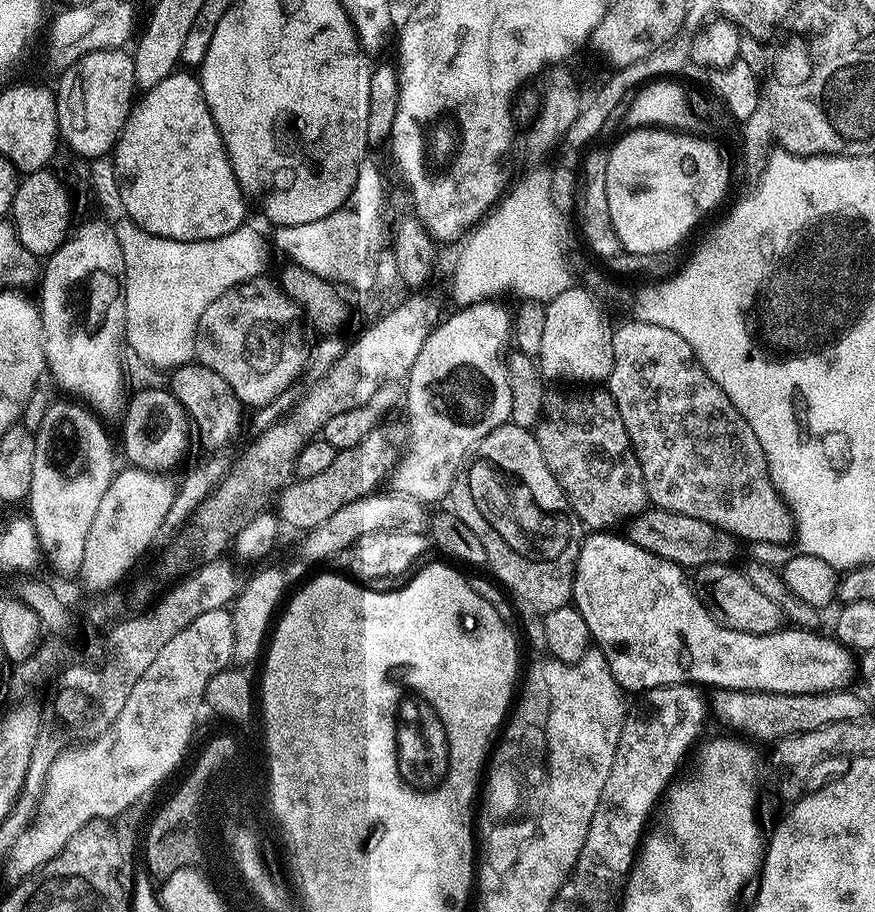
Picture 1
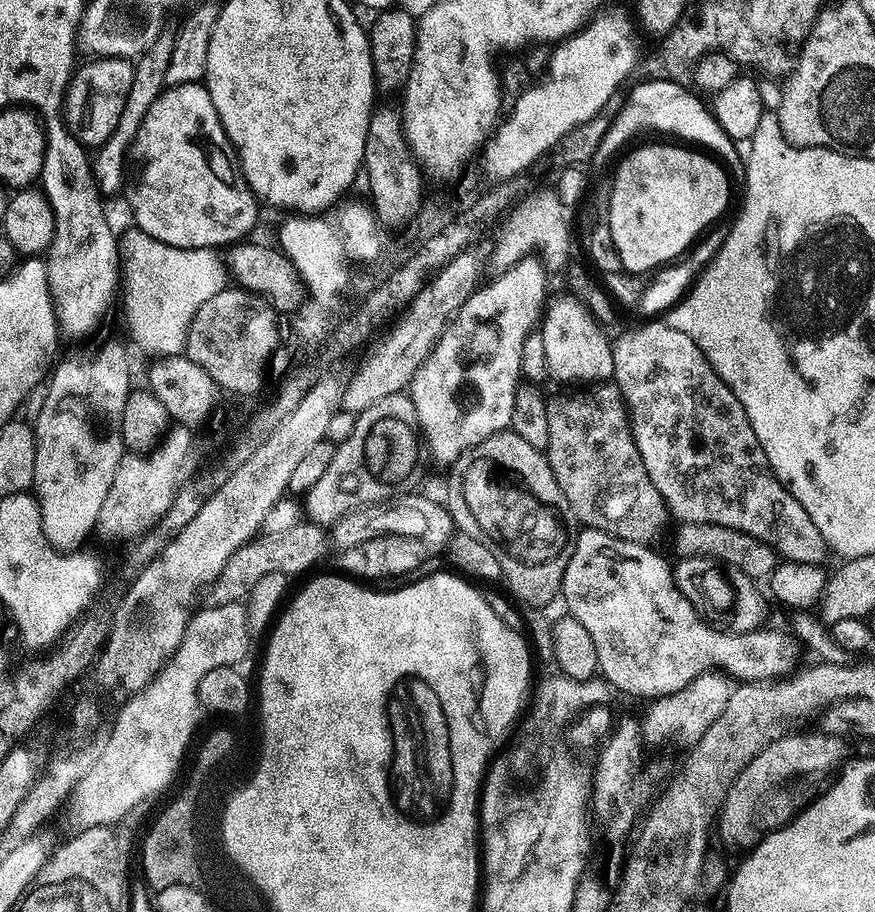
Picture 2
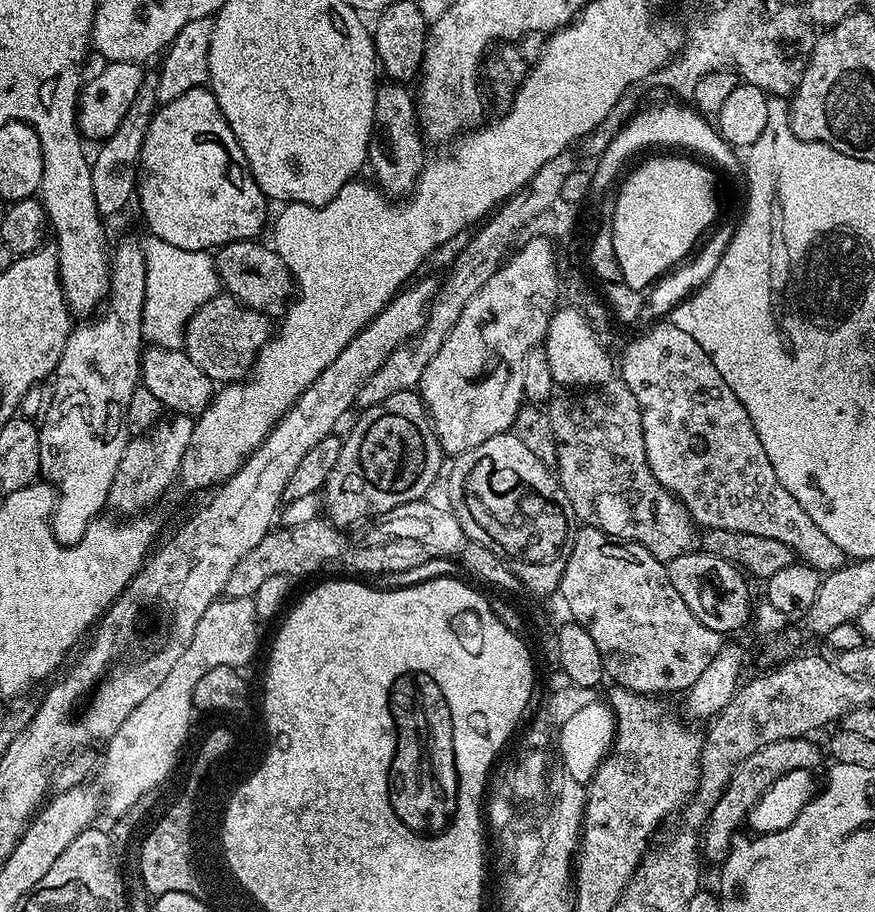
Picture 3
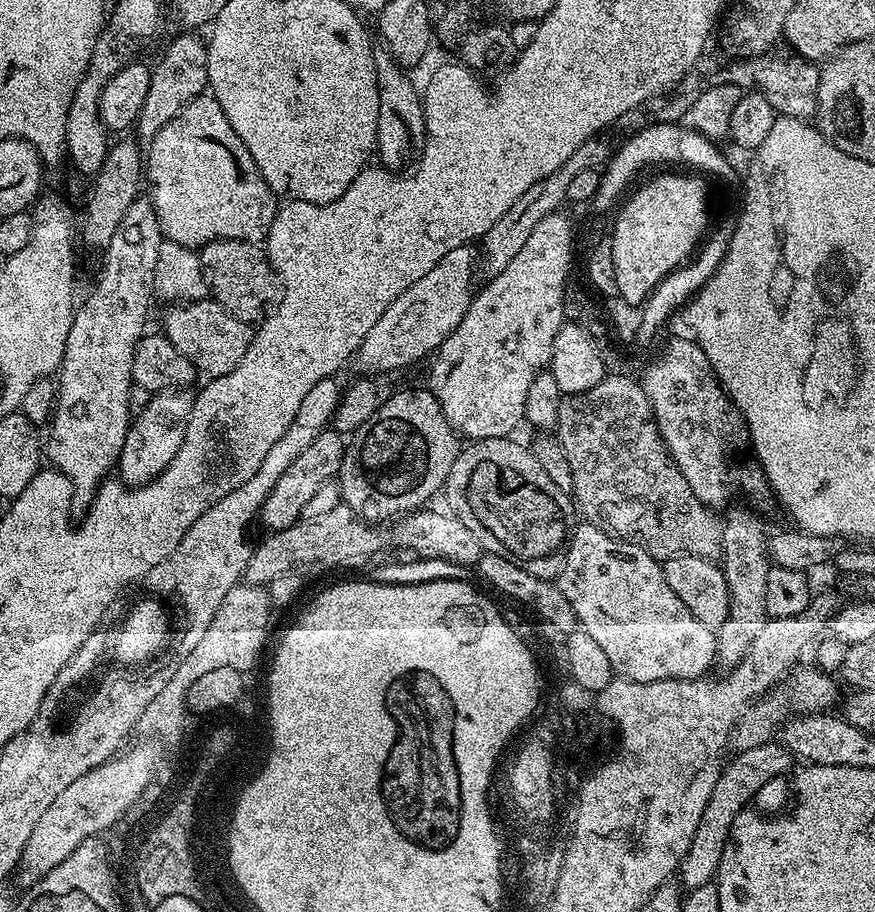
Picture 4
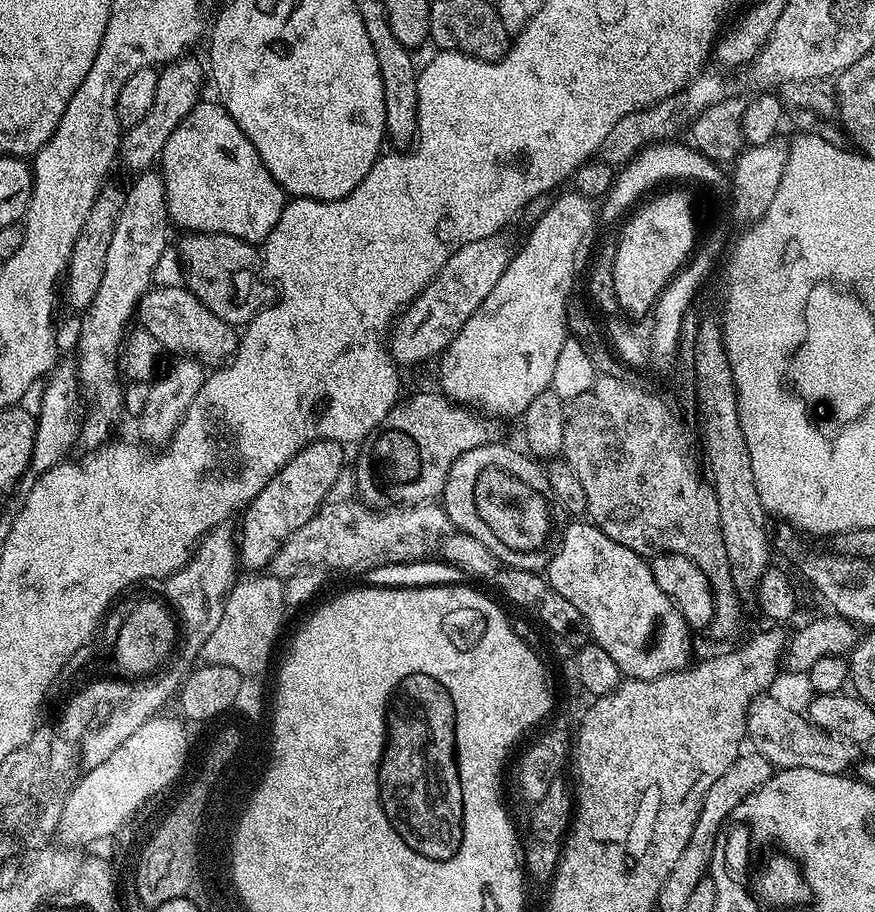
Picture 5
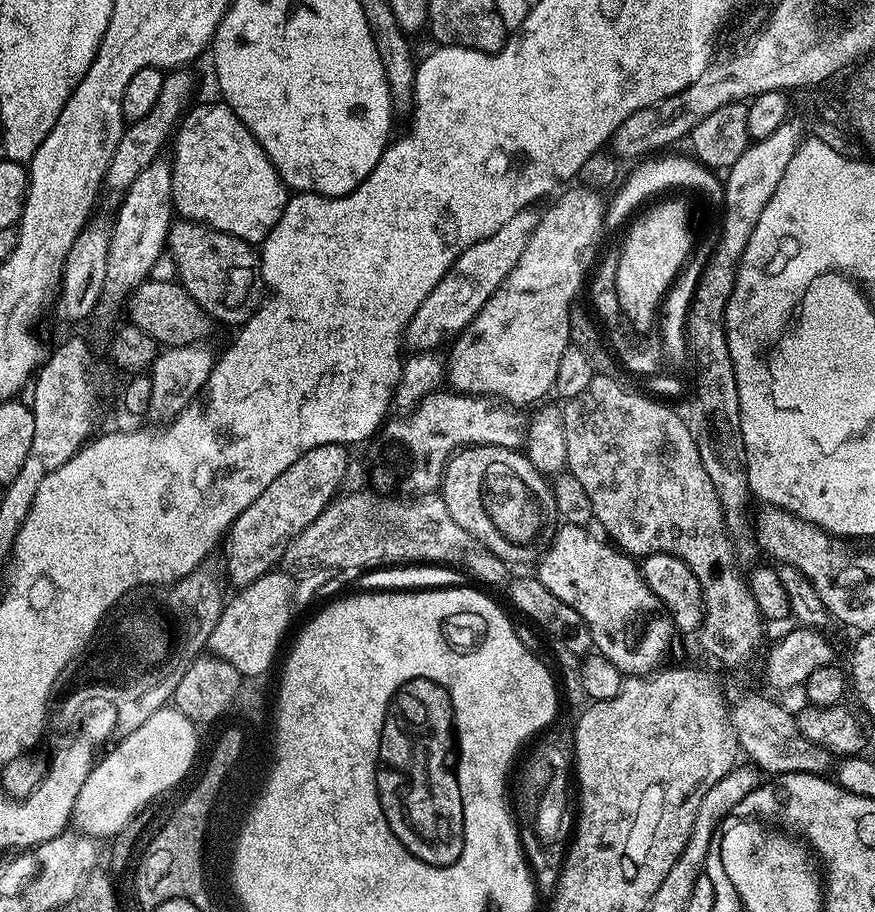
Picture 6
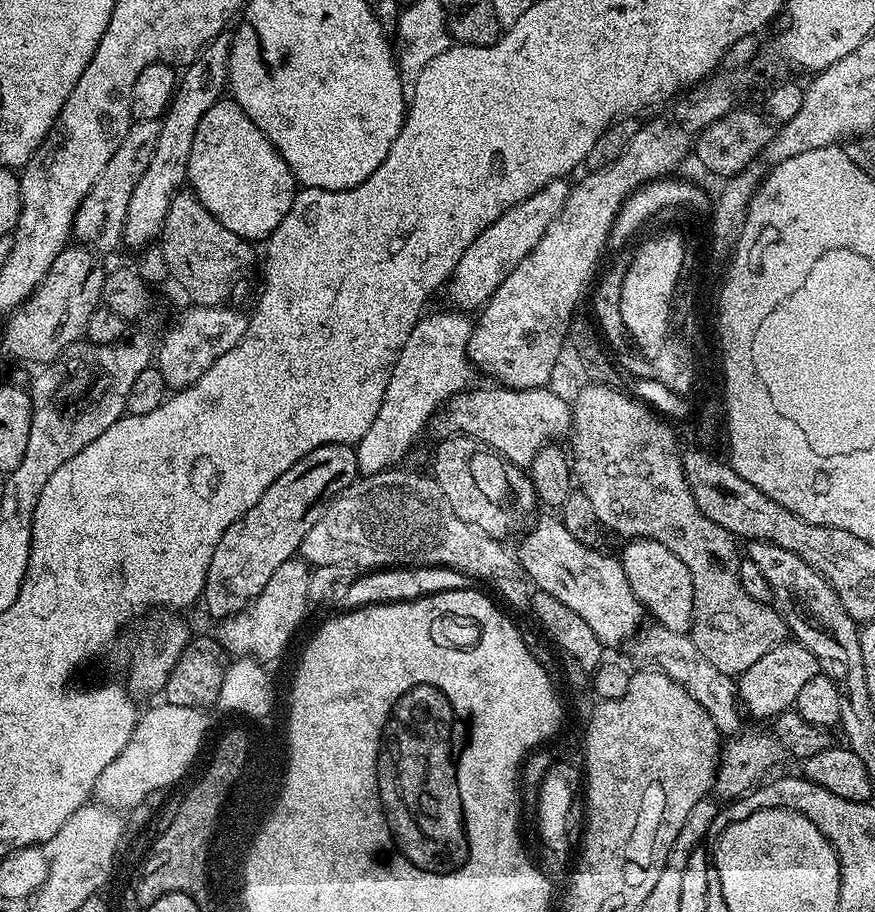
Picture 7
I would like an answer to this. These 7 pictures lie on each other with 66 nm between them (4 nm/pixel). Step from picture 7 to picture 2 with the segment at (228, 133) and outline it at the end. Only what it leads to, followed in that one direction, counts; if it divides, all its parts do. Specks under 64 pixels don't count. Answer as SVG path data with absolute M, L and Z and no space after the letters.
M203 83L174 84L165 87L164 93L154 98L154 106L146 110L146 118L142 118L142 126L138 126L138 134L134 138L132 149L128 151L128 160L130 161L130 175L126 180L126 193L128 192L128 208L136 219L133 220L135 227L150 234L150 238L158 238L158 242L166 242L166 246L220 250L223 249L223 244L230 246L247 237L244 235L255 226L256 219L260 216L261 205L258 203L258 198L252 193L252 188L246 182L244 175L240 173L240 160L236 157L236 148L230 142L226 130L222 130L218 110L214 110L214 102L210 102L210 94Z

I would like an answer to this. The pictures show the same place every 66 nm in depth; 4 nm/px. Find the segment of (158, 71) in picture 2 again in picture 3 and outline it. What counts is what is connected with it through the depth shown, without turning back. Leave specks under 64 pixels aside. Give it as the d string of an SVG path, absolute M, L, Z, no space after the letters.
M152 74L145 75L144 85L138 90L134 98L134 106L126 110L126 118L118 125L118 130L110 134L99 145L100 148L91 157L92 181L94 182L94 202L98 206L101 217L109 218L115 212L120 212L128 204L128 199L133 199L138 188L138 165L142 142L146 138L146 130L152 121L152 114L158 107L156 99L156 79Z

